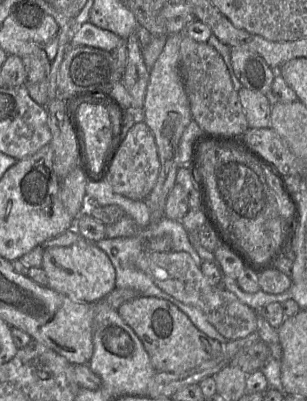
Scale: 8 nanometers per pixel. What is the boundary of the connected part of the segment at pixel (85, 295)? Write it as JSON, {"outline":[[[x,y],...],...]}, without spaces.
{"outline":[[[80,239],[70,246],[44,249],[41,268],[48,278],[47,287],[79,302],[94,304],[116,288],[116,272],[109,257],[95,243],[86,239]]]}

